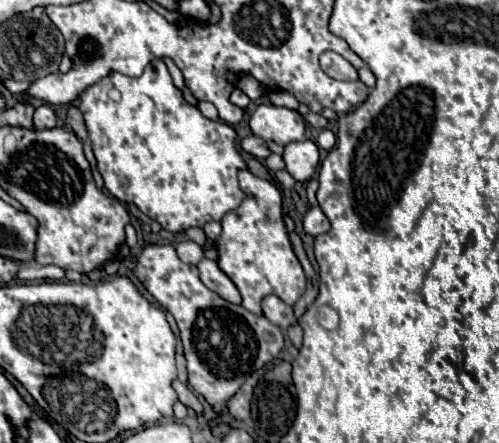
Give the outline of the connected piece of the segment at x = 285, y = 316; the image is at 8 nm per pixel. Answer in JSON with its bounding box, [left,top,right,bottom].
[262,294,296,330]

